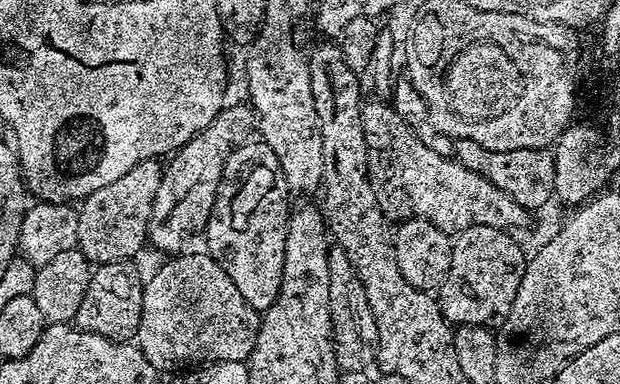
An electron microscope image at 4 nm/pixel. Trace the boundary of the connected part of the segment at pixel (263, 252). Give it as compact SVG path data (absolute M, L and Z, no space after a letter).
M250 139L234 149L233 154L225 160L225 170L213 204L213 216L203 227L206 245L204 248L209 256L221 264L227 275L231 275L231 283L239 287L243 299L247 299L251 308L258 311L270 309L281 293L287 231L291 216L289 197L291 198L291 190L283 175L279 159L275 159L275 151L271 151L271 147L267 147L260 139Z

